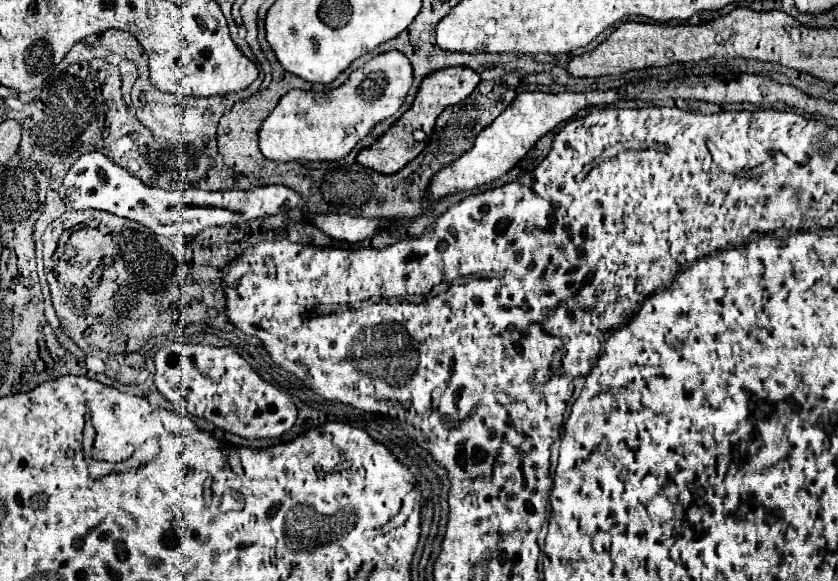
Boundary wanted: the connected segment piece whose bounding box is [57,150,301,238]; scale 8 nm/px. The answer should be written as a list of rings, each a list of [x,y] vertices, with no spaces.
[[[93,150],[81,154],[59,186],[59,198],[65,202],[67,208],[73,210],[103,210],[115,216],[123,216],[147,226],[151,232],[159,236],[189,236],[197,234],[207,226],[223,226],[223,224],[239,224],[247,220],[255,220],[261,216],[287,212],[297,206],[301,196],[285,186],[261,186],[247,192],[241,190],[225,190],[225,192],[209,192],[201,188],[187,188],[187,190],[163,190],[157,186],[147,186],[131,172],[121,168],[119,164],[111,162],[103,152]]]

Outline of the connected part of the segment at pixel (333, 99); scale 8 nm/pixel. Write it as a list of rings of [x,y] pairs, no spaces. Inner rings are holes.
[[[391,50],[351,72],[343,86],[327,92],[327,98],[321,98],[321,92],[291,90],[263,122],[259,130],[259,148],[269,160],[341,160],[373,130],[373,126],[401,108],[411,84],[411,62],[403,52]]]

